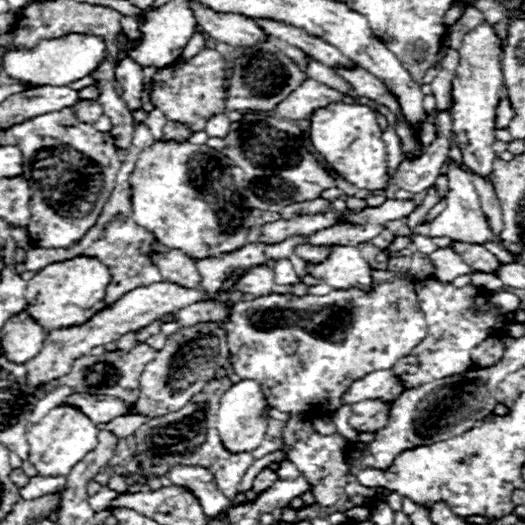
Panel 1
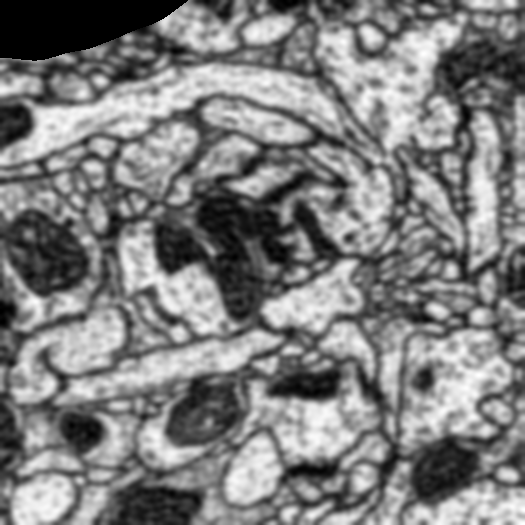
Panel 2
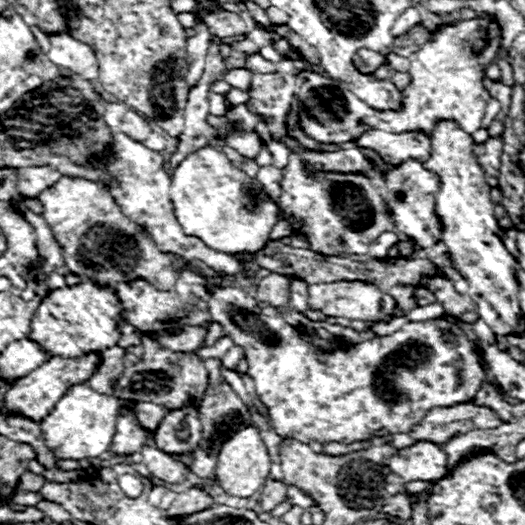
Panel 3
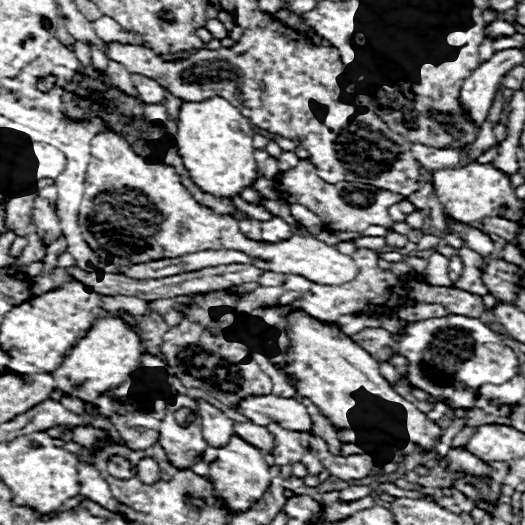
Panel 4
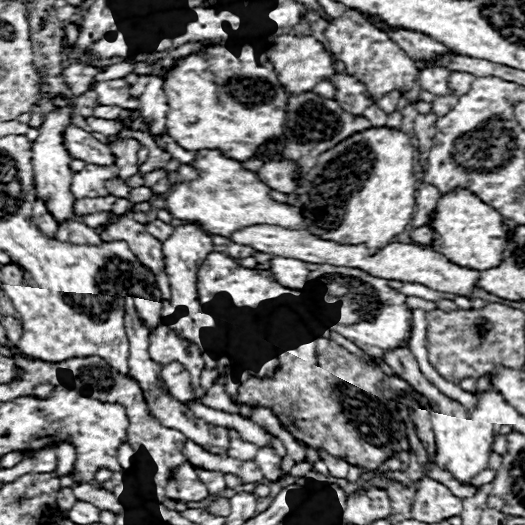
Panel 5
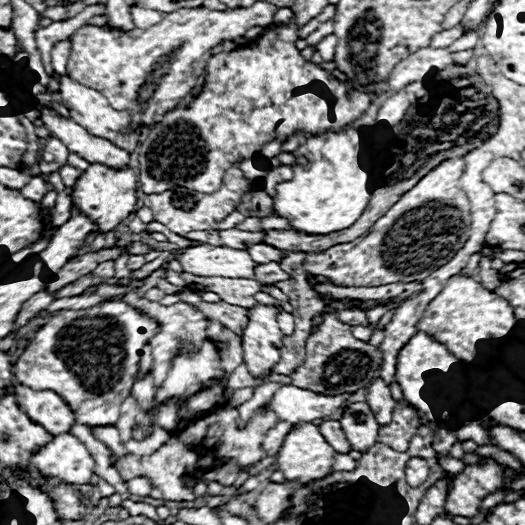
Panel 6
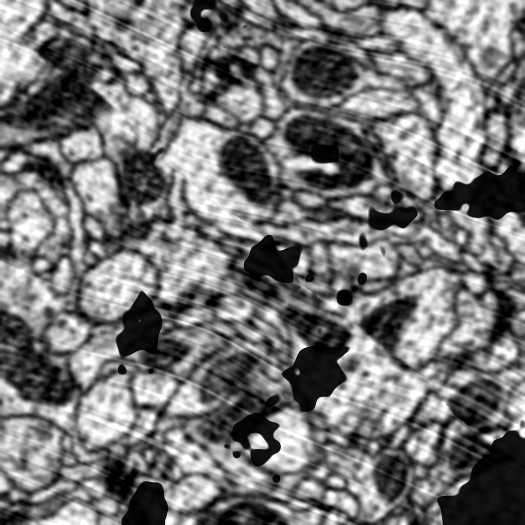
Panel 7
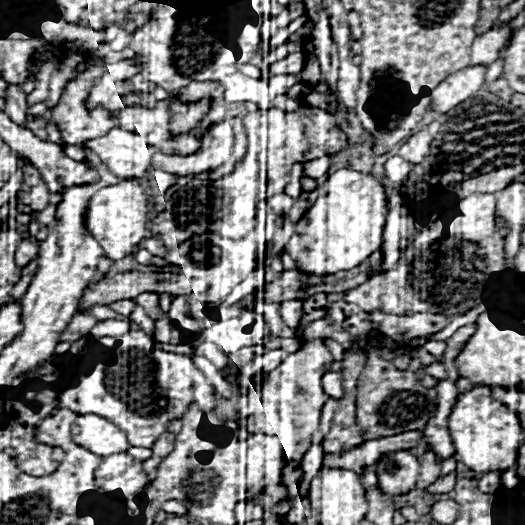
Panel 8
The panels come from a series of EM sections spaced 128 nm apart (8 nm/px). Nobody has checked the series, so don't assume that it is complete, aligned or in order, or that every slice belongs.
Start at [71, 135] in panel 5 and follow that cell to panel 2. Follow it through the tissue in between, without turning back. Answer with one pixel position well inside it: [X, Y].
[416, 266]

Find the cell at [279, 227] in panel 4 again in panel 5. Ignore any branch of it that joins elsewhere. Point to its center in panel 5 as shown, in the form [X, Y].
[291, 272]

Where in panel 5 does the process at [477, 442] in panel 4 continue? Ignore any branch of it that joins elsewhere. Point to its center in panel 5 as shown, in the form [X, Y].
[178, 384]

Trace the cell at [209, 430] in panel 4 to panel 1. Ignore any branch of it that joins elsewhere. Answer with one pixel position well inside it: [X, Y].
[175, 507]

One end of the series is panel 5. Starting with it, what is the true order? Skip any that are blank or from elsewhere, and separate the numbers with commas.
5, 2, 1, 7, 3, 8, 6, 4

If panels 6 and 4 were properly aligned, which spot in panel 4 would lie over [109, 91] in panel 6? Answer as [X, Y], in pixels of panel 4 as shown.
[439, 88]

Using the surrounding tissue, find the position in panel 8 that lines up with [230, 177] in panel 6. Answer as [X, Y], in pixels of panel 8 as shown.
[260, 223]

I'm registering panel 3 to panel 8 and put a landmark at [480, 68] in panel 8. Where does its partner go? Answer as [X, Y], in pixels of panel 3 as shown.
[64, 50]

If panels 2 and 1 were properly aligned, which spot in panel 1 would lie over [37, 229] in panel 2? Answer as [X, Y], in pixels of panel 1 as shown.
[61, 155]

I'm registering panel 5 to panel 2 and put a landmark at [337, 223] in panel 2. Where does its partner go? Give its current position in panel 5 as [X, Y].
[231, 125]

